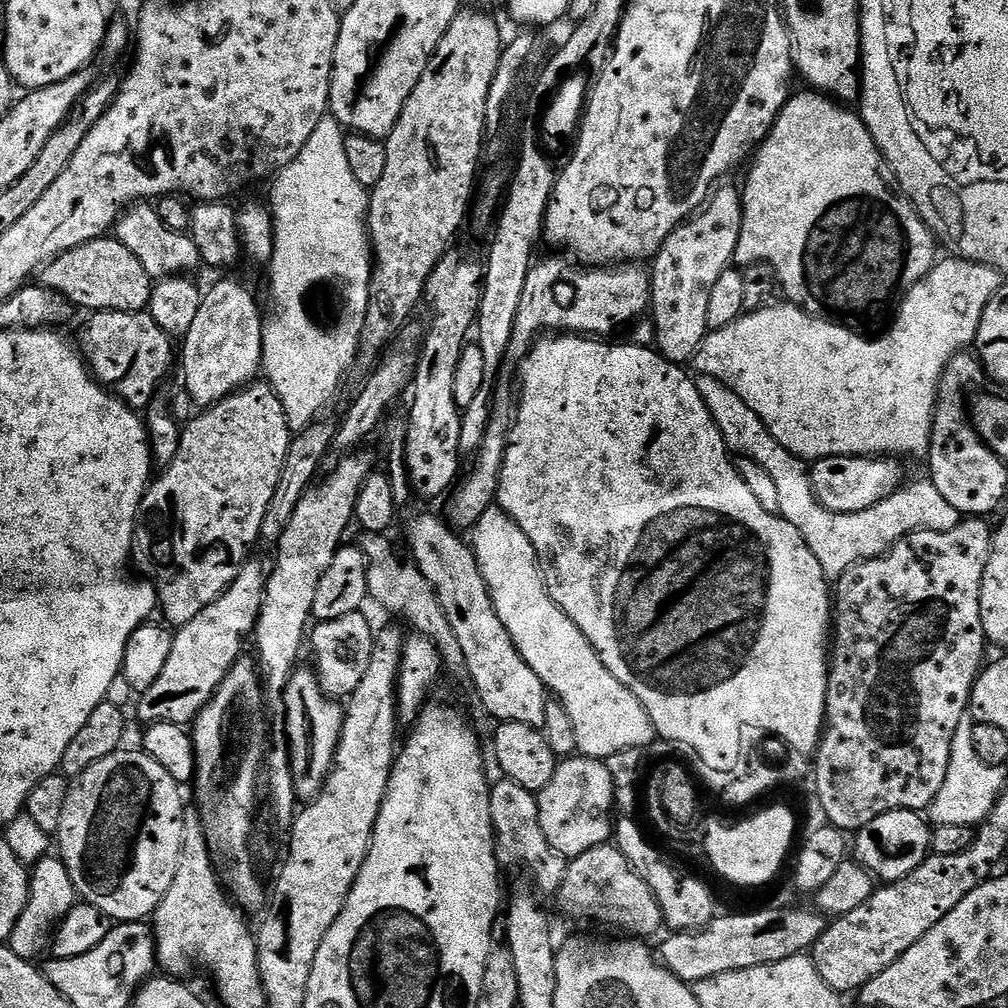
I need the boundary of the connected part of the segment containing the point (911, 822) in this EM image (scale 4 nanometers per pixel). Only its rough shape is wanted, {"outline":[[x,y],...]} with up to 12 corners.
{"outline":[[890,810],[855,833],[855,863],[877,881],[929,857],[921,813]]}

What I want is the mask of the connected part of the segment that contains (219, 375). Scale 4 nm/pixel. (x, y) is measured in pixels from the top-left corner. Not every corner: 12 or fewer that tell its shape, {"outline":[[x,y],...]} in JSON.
{"outline":[[240,280],[203,293],[184,388],[214,405],[257,379],[264,322]]}

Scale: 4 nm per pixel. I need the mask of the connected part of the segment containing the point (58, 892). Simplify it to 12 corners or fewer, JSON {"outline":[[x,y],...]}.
{"outline":[[59,857],[35,863],[6,941],[14,954],[47,949],[77,895]]}

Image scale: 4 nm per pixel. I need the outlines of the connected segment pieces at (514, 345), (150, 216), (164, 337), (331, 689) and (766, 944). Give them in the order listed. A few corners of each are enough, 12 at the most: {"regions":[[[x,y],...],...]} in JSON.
{"regions":[[[636,262],[533,263],[504,355],[543,328],[608,338],[649,311]],[[148,202],[131,205],[115,238],[153,281],[202,264],[191,235]],[[93,311],[79,355],[133,410],[157,399],[173,337],[143,312]],[[363,611],[311,629],[324,693],[347,698],[370,666]],[[809,908],[717,914],[673,931],[658,959],[684,984],[807,953]]]}

